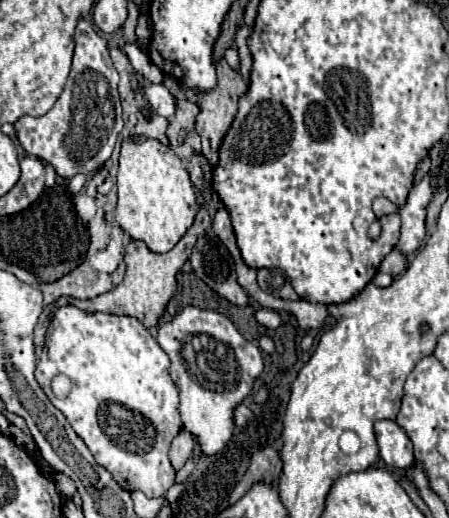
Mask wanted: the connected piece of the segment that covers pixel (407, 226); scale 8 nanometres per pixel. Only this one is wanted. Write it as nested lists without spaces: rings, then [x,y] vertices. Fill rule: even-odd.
[[[427,175],[421,183],[413,185],[407,203],[399,207],[399,215],[403,223],[401,223],[401,237],[395,249],[399,249],[403,255],[415,253],[425,239],[425,211],[427,211],[427,203],[431,201],[431,195],[433,191]]]

